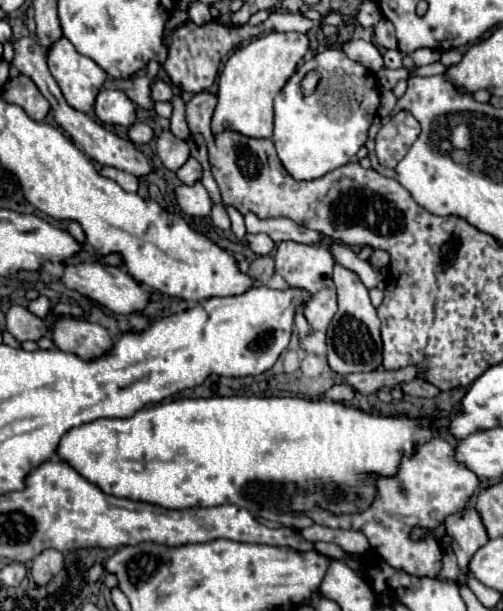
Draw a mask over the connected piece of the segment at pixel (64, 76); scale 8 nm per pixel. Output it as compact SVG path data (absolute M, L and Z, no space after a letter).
M61 37L57 39L57 43L53 43L47 51L47 65L49 65L49 71L51 75L55 77L57 85L61 87L67 103L77 109L77 111L83 111L83 113L89 113L93 109L93 103L95 103L95 97L97 93L101 91L101 85L105 83L107 79L107 73L95 63L91 61L89 57L81 55L75 51L75 47L69 43L69 39Z

